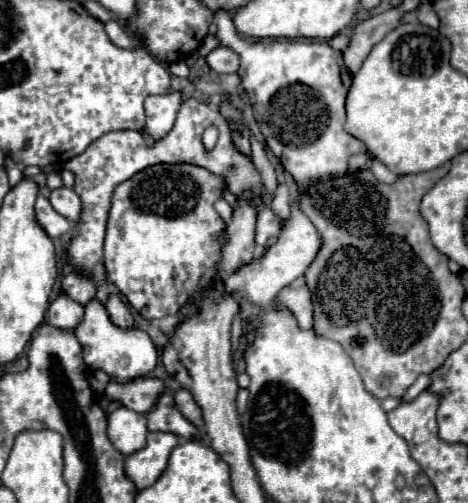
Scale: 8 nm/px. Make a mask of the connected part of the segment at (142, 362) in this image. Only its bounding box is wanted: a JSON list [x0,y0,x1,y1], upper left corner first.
[75,299,157,383]

